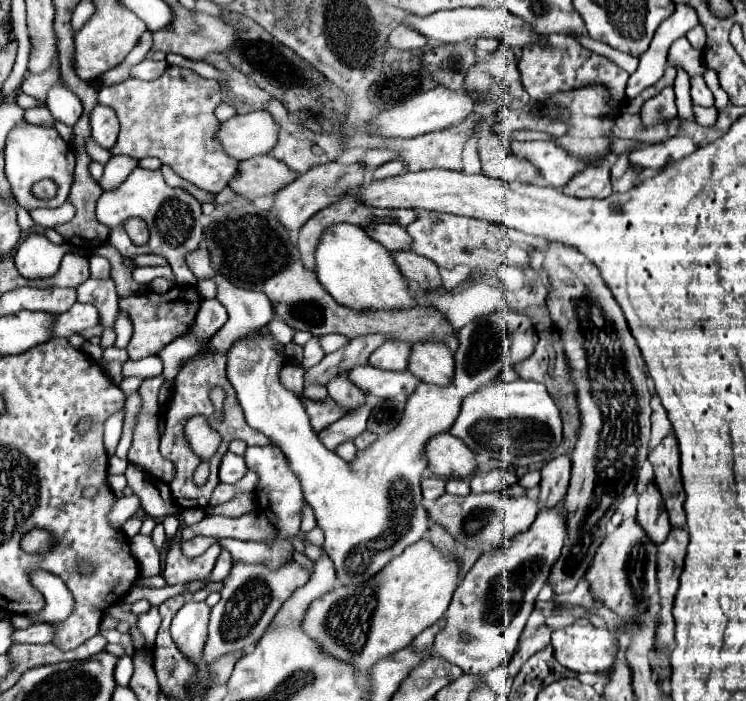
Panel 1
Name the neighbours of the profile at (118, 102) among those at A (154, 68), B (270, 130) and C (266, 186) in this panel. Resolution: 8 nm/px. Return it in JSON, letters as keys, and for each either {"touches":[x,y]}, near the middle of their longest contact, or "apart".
{"A":{"touches":[151,79]},"B":{"touches":[223,147]},"C":{"touches":[236,173]}}

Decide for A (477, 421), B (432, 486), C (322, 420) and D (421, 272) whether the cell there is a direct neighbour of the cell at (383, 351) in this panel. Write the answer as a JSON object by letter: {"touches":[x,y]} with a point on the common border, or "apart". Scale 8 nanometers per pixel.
{"A":"apart","B":"apart","C":"apart","D":"apart"}

